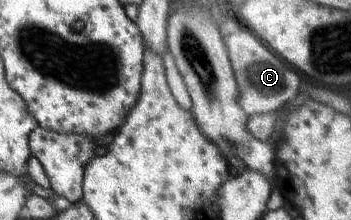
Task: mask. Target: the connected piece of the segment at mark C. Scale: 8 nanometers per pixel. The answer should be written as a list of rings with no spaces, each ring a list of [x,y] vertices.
[[[242,26],[241,32],[224,37],[224,43],[238,84],[238,103],[248,117],[279,111],[300,94],[301,80],[297,72],[293,72],[286,61],[273,53],[251,30]]]

